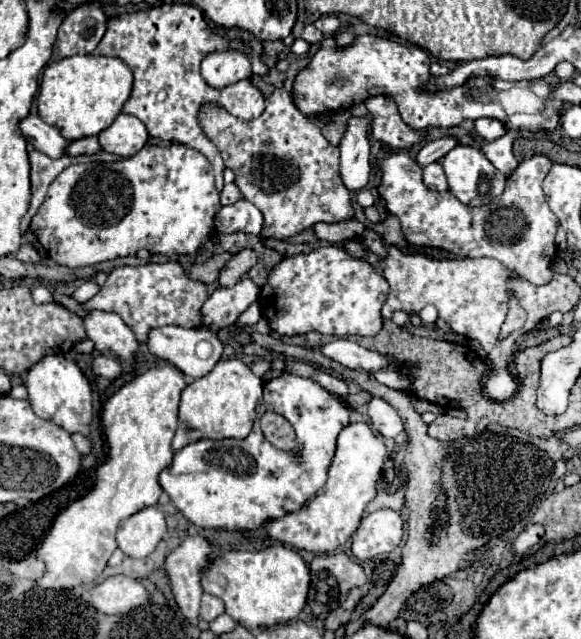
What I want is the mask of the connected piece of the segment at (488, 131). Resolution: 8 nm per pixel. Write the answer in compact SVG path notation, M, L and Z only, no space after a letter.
M477 119L473 123L473 129L475 129L477 135L481 135L487 141L493 141L493 139L507 133L505 125L501 125L501 121L497 121L497 119Z

